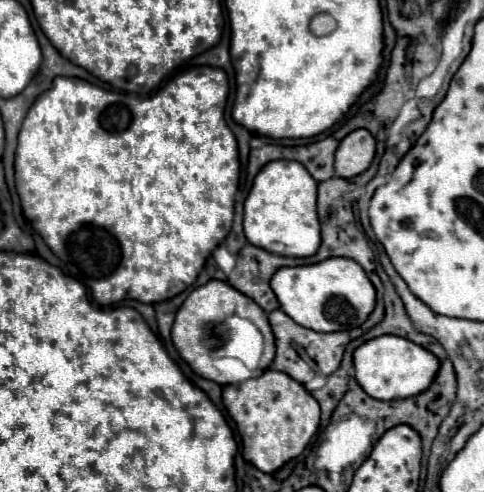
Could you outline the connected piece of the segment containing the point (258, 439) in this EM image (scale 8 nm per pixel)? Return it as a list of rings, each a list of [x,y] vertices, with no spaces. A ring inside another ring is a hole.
[[[273,368],[263,372],[259,378],[227,386],[223,390],[223,404],[229,416],[237,422],[243,442],[243,458],[267,474],[297,458],[321,422],[319,402],[305,390],[305,386]]]

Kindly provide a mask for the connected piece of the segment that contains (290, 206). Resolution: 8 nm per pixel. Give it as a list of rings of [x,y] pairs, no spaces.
[[[295,160],[269,162],[253,182],[245,200],[245,236],[257,248],[279,256],[307,258],[313,256],[321,244],[321,226],[317,218],[317,180],[301,168]]]

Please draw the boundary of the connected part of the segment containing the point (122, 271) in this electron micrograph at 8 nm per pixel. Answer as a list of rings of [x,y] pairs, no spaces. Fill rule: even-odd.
[[[197,66],[183,74],[171,76],[151,96],[103,90],[77,78],[57,76],[53,80],[51,90],[39,96],[31,106],[31,110],[27,112],[15,152],[15,184],[17,184],[17,194],[21,198],[23,214],[29,220],[29,224],[41,234],[45,244],[53,250],[53,254],[63,260],[67,272],[91,292],[91,296],[99,306],[109,306],[119,300],[139,300],[145,304],[153,304],[177,296],[195,282],[209,254],[229,234],[235,212],[233,208],[235,194],[239,188],[239,150],[237,150],[237,140],[223,118],[227,92],[229,92],[227,74],[221,68],[211,68],[211,66]]]

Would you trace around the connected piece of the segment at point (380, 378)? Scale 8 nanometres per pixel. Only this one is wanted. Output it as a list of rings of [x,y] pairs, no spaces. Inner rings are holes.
[[[379,336],[361,344],[353,354],[353,364],[359,386],[377,400],[413,398],[425,392],[425,388],[429,388],[429,384],[435,380],[441,366],[433,352],[401,336]]]

